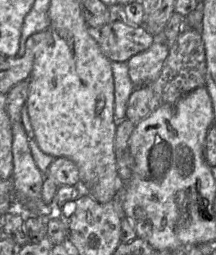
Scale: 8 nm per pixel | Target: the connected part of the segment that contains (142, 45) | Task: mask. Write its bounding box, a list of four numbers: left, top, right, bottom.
[92,19,153,62]

